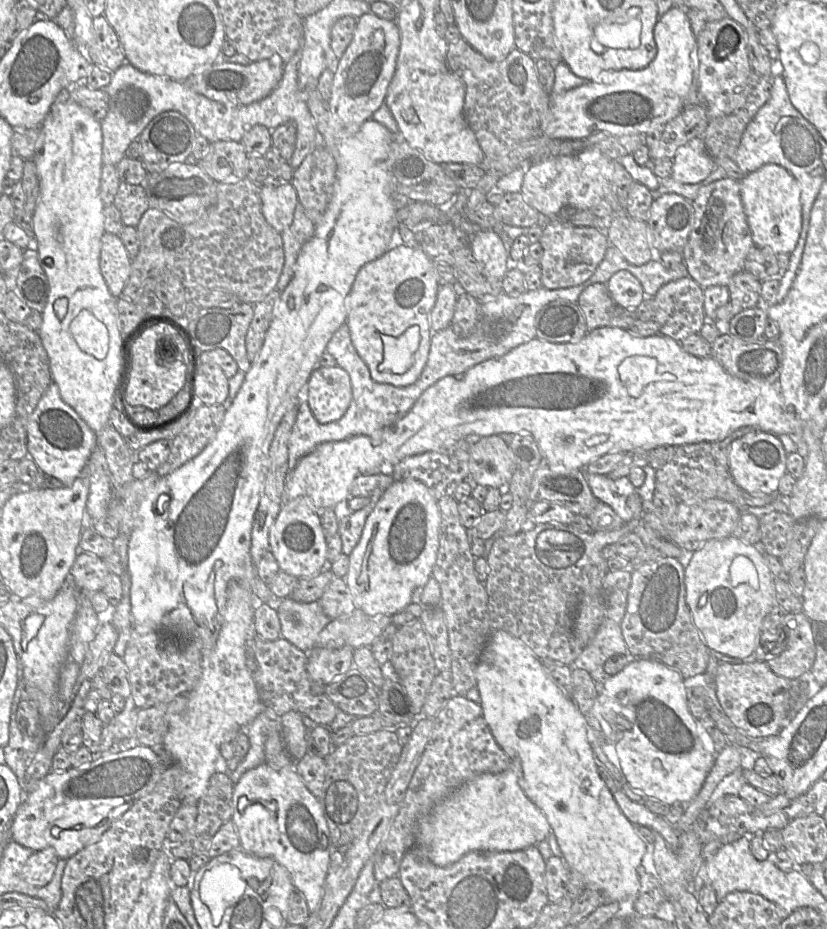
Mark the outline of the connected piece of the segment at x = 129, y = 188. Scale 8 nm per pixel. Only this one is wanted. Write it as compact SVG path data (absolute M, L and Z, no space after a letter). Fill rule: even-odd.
M121 182L113 205L119 210L125 226L137 227L142 215L149 207L146 191L142 185Z

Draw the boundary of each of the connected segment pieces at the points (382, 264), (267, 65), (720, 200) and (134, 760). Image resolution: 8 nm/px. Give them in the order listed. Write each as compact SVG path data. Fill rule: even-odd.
M400 245L390 248L360 268L346 299L346 324L352 344L368 366L374 381L397 387L409 386L417 381L430 351L433 334L430 313L436 302L438 288L435 263L419 247Z
M274 54L269 59L251 62L249 65L241 65L229 62L215 63L207 69L195 73L186 81L180 82L185 82L193 91L202 94L213 101L231 105L249 105L253 102L262 100L275 89L282 79L284 65L285 63L277 54Z
M725 177L701 187L692 205L694 223L681 250L689 276L702 288L727 286L733 275L744 271L745 258L755 246L741 200L740 180Z
M132 745L122 751L109 750L96 755L93 761L78 768L51 771L33 791L23 796L10 824L11 840L35 851L53 848L59 859L68 860L84 847L98 840L110 826L139 799L150 793L165 770L156 753L144 745Z

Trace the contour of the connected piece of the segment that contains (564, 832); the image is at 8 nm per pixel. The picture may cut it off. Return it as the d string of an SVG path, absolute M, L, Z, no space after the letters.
M504 630L492 632L481 654L475 676L484 719L507 756L520 762L519 783L529 799L546 816L568 868L580 873L588 888L599 891L607 901L631 905L639 893L637 869L647 845L600 778L594 757L598 758L596 745L602 745L602 732L597 734L587 724L572 699L553 682L542 660L531 648Z

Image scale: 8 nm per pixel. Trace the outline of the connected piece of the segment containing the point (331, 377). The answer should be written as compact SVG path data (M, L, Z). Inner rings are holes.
M338 365L317 366L306 385L305 400L319 423L328 424L339 420L352 400L349 374Z

